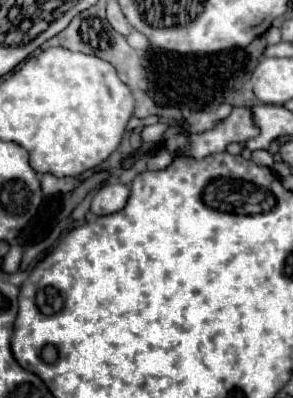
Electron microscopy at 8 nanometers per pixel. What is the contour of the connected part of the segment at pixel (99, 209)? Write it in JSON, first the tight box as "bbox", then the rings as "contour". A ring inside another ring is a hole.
{"bbox":[90,183,130,217],"contour":[[[108,183],[106,187],[102,187],[94,195],[90,211],[94,215],[100,215],[100,217],[116,213],[116,211],[120,211],[126,205],[128,195],[130,195],[130,189],[126,185],[122,185],[122,183]]]}

